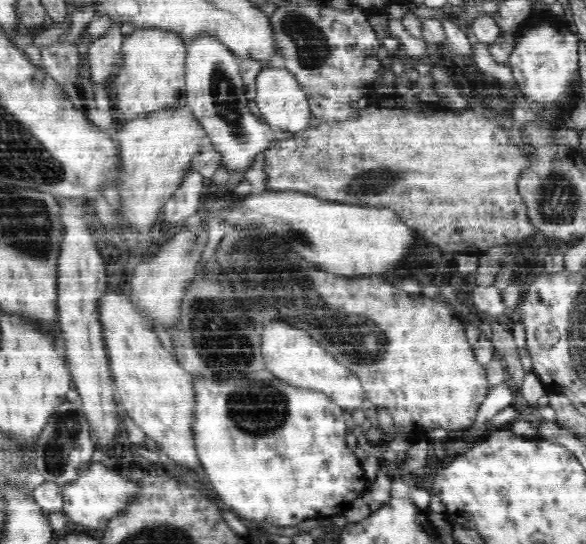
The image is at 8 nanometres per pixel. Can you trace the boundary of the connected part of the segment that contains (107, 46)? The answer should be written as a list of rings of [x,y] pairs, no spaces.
[[[113,23],[113,26],[105,35],[97,40],[91,41],[87,51],[87,60],[90,65],[89,80],[95,87],[106,85],[110,73],[113,72],[115,64],[120,62],[123,35],[121,34],[121,23]]]

